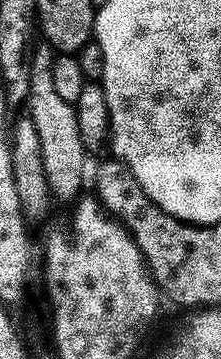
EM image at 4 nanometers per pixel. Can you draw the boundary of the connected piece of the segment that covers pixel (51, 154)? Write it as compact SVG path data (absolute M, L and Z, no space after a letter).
M43 40L30 51L29 96L25 103L25 112L37 128L37 137L41 140L41 164L45 166L45 180L56 199L80 197L83 186L83 169L87 166L89 155L85 144L81 144L81 132L77 129L77 112L73 103L64 100L57 93L53 81L53 64L57 54L50 42Z

